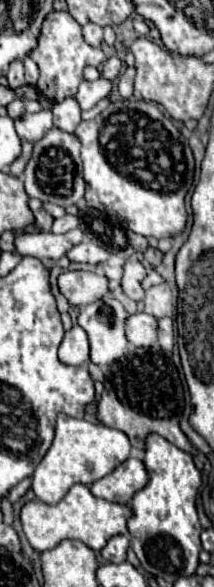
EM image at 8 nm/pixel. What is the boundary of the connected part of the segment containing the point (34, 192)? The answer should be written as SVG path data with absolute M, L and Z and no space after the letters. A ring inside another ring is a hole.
M50 129L40 141L34 143L32 157L24 171L24 187L30 197L40 201L50 201L62 207L76 205L84 197L86 181L82 177L82 159L80 159L80 139L76 133L66 133L60 129Z

